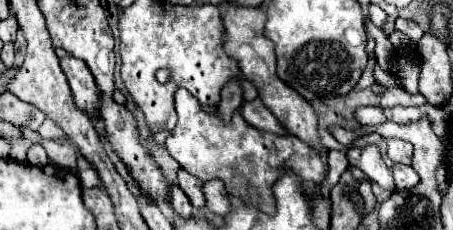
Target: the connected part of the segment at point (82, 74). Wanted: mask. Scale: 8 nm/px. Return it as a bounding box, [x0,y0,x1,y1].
[61,57,99,115]

